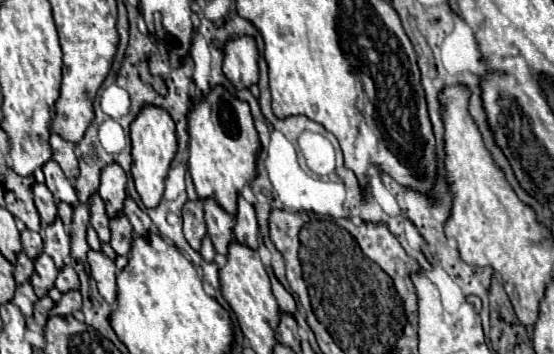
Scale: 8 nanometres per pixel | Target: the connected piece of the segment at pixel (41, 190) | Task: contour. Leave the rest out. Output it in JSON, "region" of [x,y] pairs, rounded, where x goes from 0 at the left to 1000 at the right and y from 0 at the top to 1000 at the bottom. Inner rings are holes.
{"region":[[[60,517],[56,523],[60,540],[60,562],[63,562],[63,585],[74,607],[74,630],[85,636],[88,624],[96,624],[96,613],[103,607],[103,585],[99,585],[99,562],[92,551],[92,540],[81,528],[81,517]]]}

